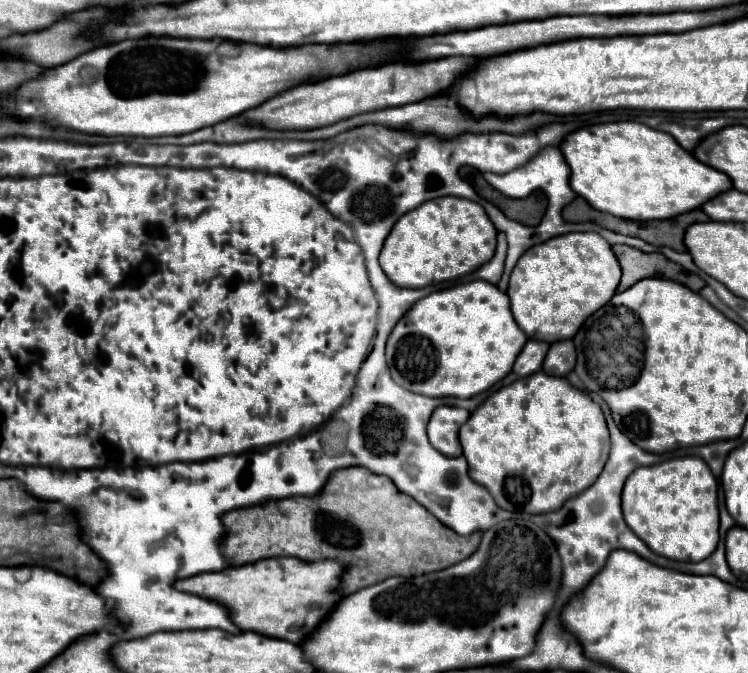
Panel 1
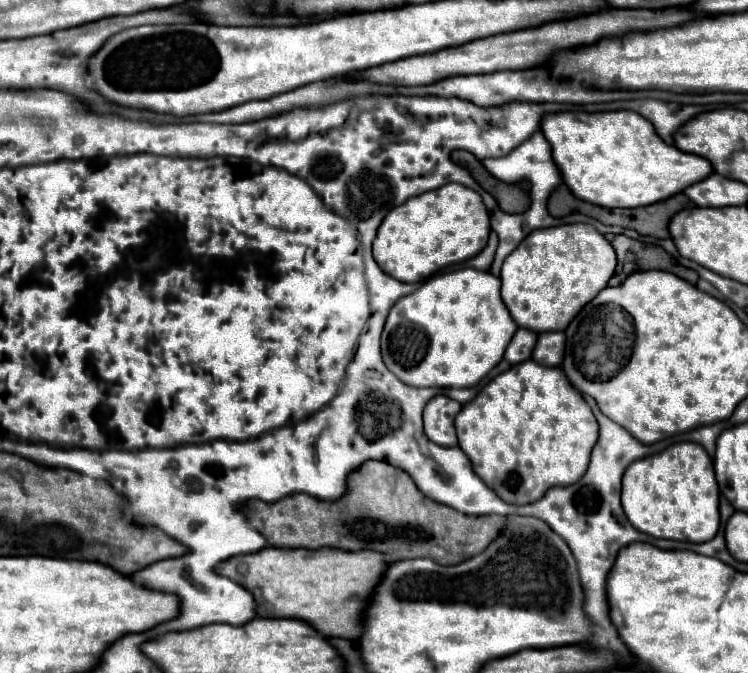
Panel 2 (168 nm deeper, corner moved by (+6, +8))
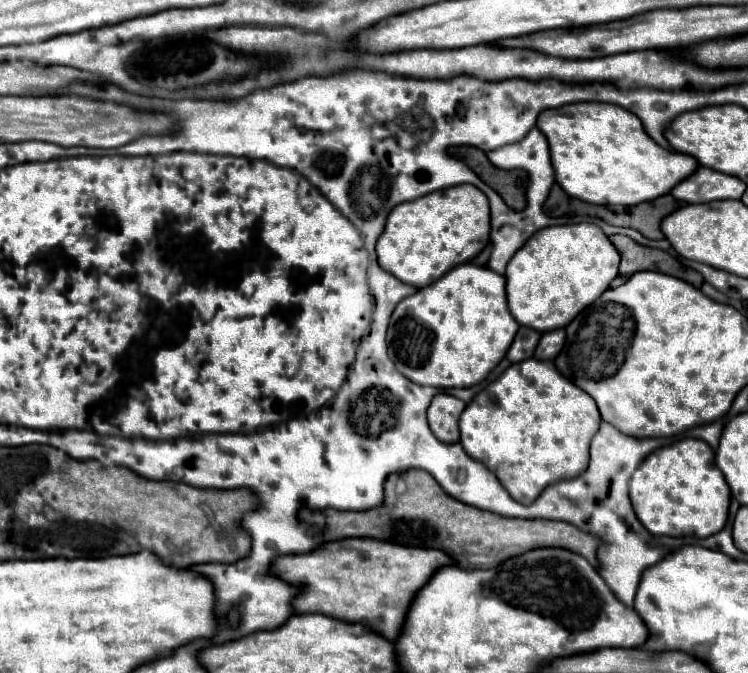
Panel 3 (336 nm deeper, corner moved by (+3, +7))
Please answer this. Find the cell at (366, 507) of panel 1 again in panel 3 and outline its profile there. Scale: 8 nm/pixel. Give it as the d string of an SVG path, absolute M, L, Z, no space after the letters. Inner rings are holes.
M407 471L401 475L391 475L385 483L385 505L369 511L303 511L301 519L321 527L325 541L343 537L373 537L383 541L393 541L411 547L433 547L449 551L459 567L465 569L491 569L509 557L517 557L537 547L561 547L573 549L585 557L593 567L599 567L597 547L601 541L591 533L577 529L565 521L547 519L515 519L501 517L471 505L465 505L449 497L441 485L425 471ZM457 547L465 547L465 553L455 553ZM471 551L471 557L469 557Z

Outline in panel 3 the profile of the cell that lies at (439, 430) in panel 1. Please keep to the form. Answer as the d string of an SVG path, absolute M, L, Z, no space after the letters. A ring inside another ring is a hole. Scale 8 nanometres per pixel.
M439 393L433 397L427 419L435 437L443 443L459 441L459 415L465 409L465 403L453 395Z

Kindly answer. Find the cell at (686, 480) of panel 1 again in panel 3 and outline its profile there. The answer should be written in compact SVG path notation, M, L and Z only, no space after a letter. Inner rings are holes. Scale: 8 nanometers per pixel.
M693 437L653 451L633 473L629 495L643 527L653 535L667 537L711 537L719 533L727 523L731 503L729 485L715 467L713 449Z

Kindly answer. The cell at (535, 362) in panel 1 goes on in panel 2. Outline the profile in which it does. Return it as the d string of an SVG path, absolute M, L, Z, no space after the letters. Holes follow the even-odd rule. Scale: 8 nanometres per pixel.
M520 328L520 330L514 334L512 342L508 344L504 358L506 358L510 364L520 364L522 360L530 360L536 340L538 340L538 334L536 334L536 332L530 332L530 330L526 330L526 328Z

